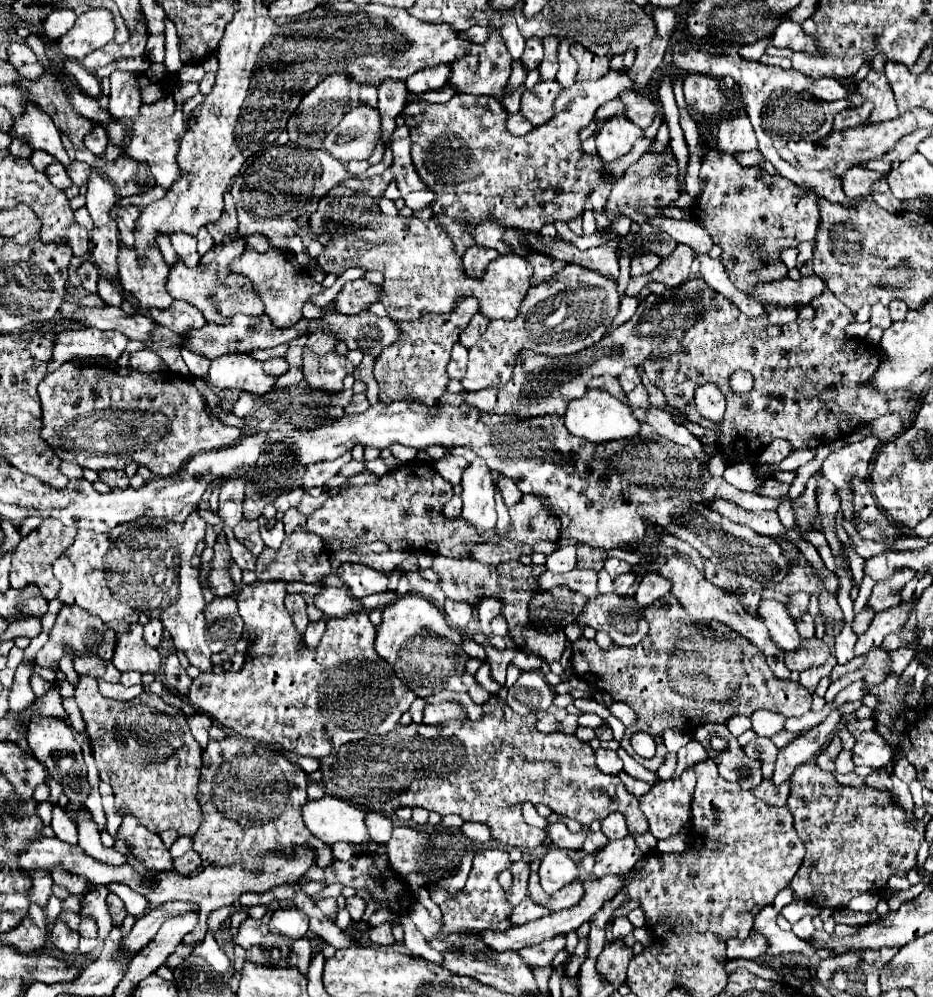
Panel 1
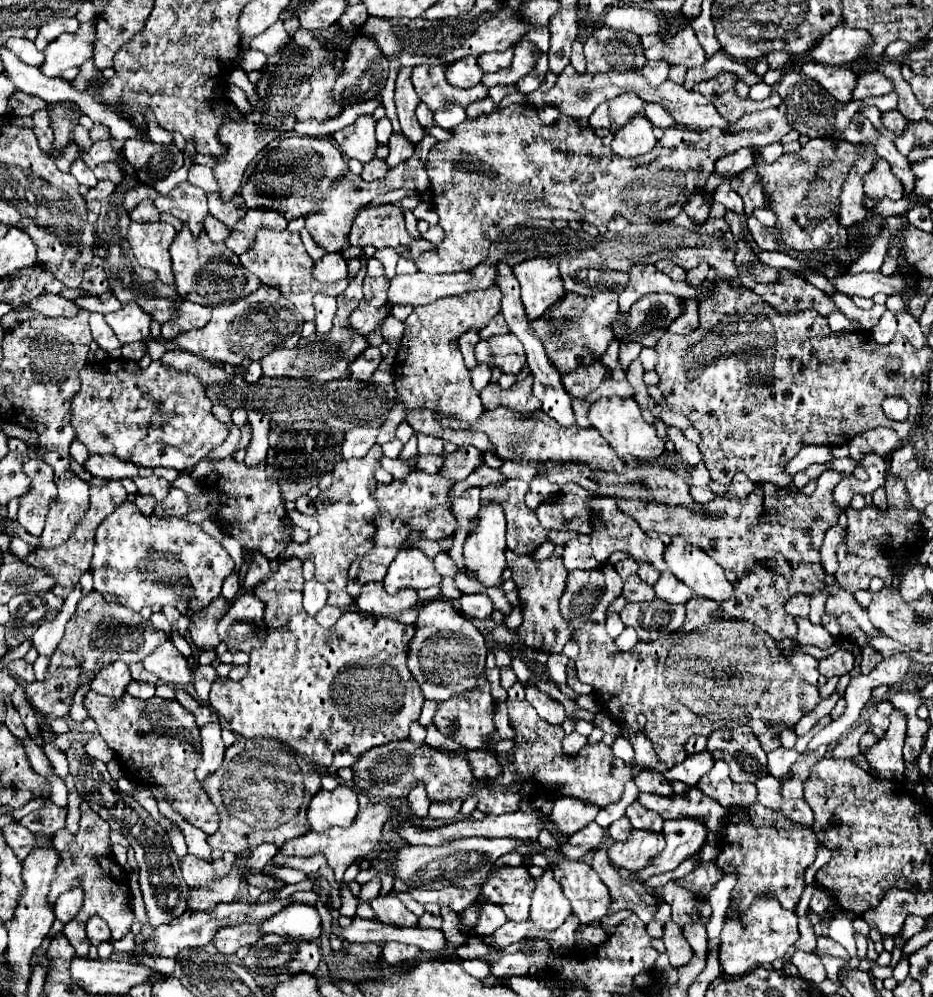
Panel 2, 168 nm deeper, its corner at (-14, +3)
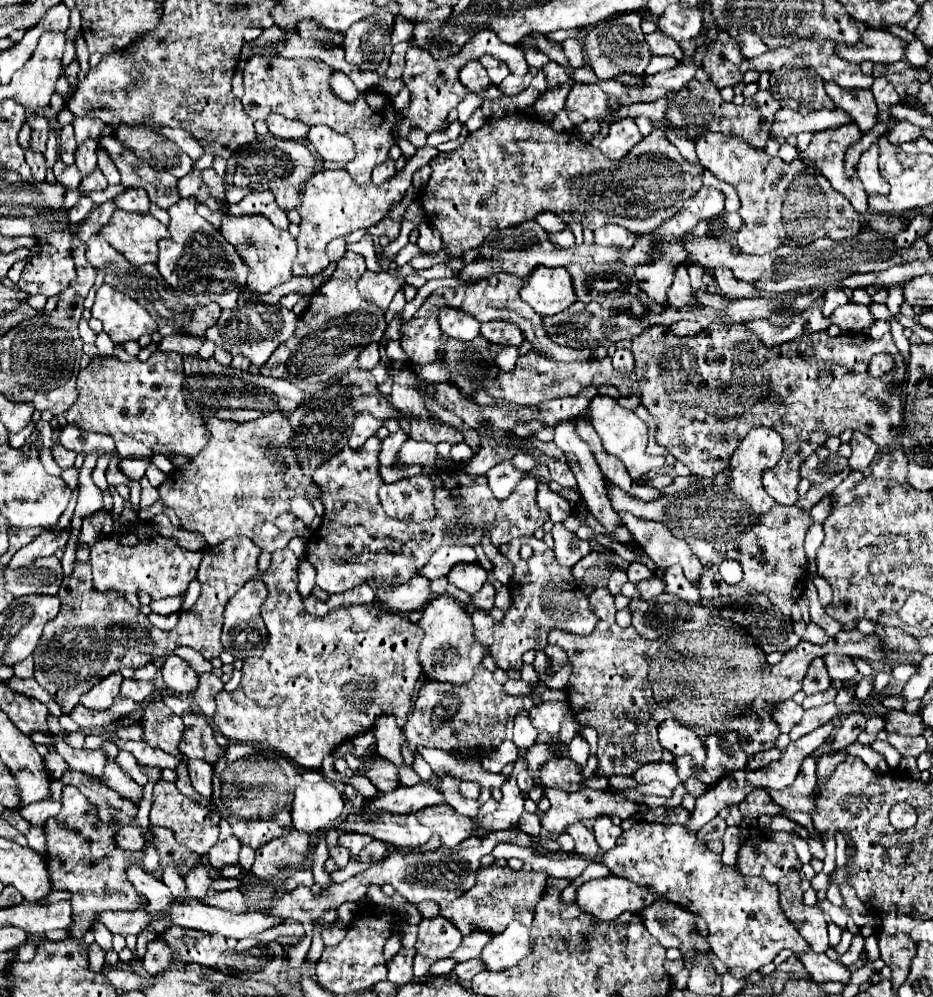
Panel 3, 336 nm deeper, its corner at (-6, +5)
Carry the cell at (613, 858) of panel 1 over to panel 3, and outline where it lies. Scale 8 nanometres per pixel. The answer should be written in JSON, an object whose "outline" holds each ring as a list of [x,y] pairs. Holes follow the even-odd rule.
{"outline":[[[636,822],[630,830],[622,832],[618,838],[616,846],[600,856],[600,862],[608,866],[608,870],[614,876],[628,878],[634,884],[648,886],[656,894],[664,896],[666,900],[690,910],[692,914],[698,914],[704,918],[708,926],[708,942],[712,952],[728,966],[730,974],[736,978],[746,978],[750,972],[770,964],[780,950],[788,948],[794,954],[804,954],[810,952],[810,946],[806,940],[798,934],[794,924],[788,920],[784,914],[780,900],[778,900],[778,888],[770,884],[762,876],[744,876],[740,870],[734,866],[724,866],[720,856],[710,852],[706,848],[706,842],[700,842],[696,832],[690,832],[682,824],[658,824],[658,822]]]}

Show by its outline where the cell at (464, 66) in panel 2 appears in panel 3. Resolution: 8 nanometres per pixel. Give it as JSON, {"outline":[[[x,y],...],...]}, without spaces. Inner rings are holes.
{"outline":[[[478,60],[468,62],[462,70],[460,70],[460,82],[470,90],[470,92],[484,92],[492,86],[492,82],[488,80],[486,70],[482,68],[482,64]]]}

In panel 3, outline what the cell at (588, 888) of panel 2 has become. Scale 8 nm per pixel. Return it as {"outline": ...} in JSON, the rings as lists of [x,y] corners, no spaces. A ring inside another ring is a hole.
{"outline":[[[618,876],[590,880],[576,892],[576,904],[600,920],[616,920],[622,912],[640,912],[658,898],[660,894]]]}

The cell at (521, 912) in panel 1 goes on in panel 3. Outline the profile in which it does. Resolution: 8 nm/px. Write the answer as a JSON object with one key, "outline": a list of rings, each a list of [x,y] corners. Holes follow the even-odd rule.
{"outline":[[[472,932],[468,936],[462,938],[458,950],[452,952],[452,960],[454,962],[466,962],[470,958],[480,958],[480,952],[484,948],[484,944],[490,940],[488,934],[482,934],[482,932]]]}

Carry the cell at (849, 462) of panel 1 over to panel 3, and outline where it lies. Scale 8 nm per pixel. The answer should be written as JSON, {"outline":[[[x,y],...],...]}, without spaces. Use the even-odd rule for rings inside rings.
{"outline":[[[830,496],[822,498],[812,510],[810,510],[810,518],[814,524],[822,524],[832,512],[832,504],[830,504]]]}

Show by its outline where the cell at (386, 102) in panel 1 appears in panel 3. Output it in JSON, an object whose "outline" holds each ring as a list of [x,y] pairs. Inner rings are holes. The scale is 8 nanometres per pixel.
{"outline":[[[388,158],[384,164],[378,164],[378,166],[372,170],[372,182],[374,182],[374,184],[384,184],[384,182],[390,180],[394,174],[396,174],[396,170],[394,170],[394,160]]]}

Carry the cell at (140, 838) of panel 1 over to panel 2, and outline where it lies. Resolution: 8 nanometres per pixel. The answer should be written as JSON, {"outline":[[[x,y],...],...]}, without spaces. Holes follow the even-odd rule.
{"outline":[[[186,854],[186,856],[178,858],[178,864],[180,864],[180,870],[182,870],[184,882],[190,888],[206,888],[214,878],[212,864],[202,860],[202,858],[198,858],[198,856]]]}

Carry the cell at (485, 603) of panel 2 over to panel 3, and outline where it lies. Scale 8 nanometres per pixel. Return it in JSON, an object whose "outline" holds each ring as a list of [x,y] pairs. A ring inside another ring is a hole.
{"outline":[[[486,582],[486,584],[482,586],[482,590],[480,590],[472,600],[474,600],[474,606],[476,606],[476,608],[488,612],[488,610],[494,606],[494,596],[496,596],[494,586],[492,586],[490,582]]]}

